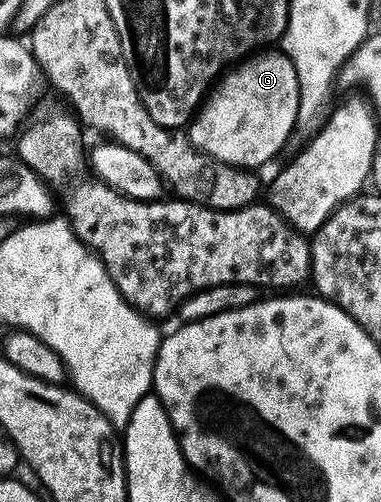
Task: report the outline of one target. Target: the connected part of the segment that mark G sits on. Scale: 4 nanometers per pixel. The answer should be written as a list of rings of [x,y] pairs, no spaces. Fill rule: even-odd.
[[[257,51],[244,58],[210,88],[187,126],[189,141],[200,153],[225,165],[236,165],[253,171],[258,168],[256,165],[267,164],[284,147],[289,132],[297,125],[299,83],[295,67],[291,67],[291,59],[287,59],[287,55],[280,51],[269,52],[273,51]]]

